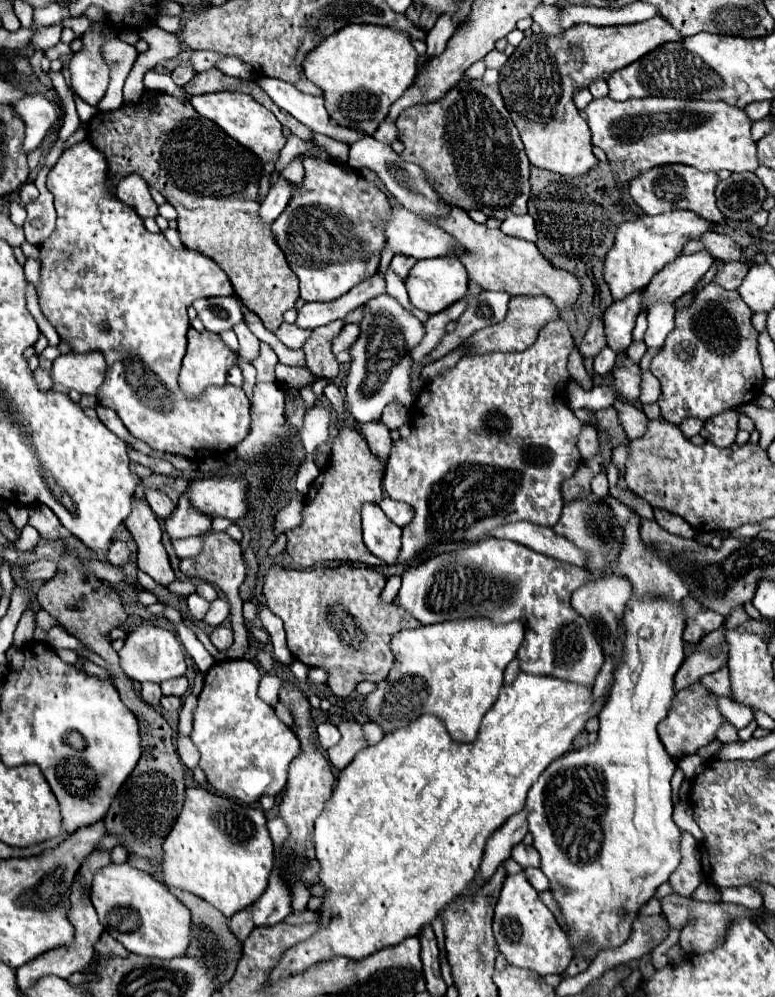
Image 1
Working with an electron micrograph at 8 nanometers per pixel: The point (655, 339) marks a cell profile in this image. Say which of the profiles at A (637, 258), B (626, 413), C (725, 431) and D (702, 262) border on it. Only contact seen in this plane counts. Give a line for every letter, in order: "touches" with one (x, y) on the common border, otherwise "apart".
A: apart
B: apart
C: apart
D: touches (659, 302)

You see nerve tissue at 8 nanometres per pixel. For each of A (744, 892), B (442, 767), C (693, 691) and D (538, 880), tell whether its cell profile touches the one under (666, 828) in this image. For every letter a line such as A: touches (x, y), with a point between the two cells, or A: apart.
A: apart
B: touches (540, 774)
C: touches (657, 731)
D: touches (545, 876)

